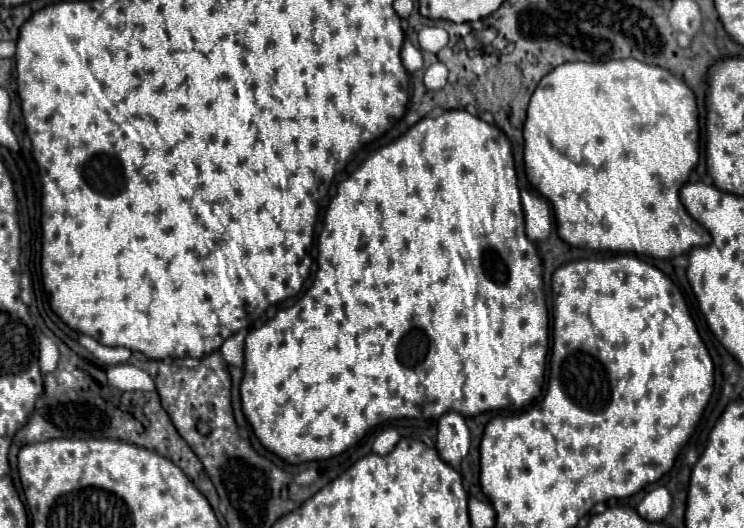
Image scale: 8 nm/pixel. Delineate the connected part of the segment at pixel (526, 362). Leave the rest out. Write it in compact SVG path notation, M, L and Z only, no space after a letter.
M451 109L443 111L439 117L421 119L393 143L371 151L349 179L337 187L337 195L325 211L317 247L319 269L313 285L293 307L277 311L271 321L249 331L245 337L245 367L241 381L243 413L259 441L287 463L299 465L335 457L363 439L367 431L389 419L437 419L449 411L457 411L463 417L485 411L515 413L541 395L549 345L549 313L543 293L541 259L535 243L525 235L511 143L497 125L489 125L465 109Z

